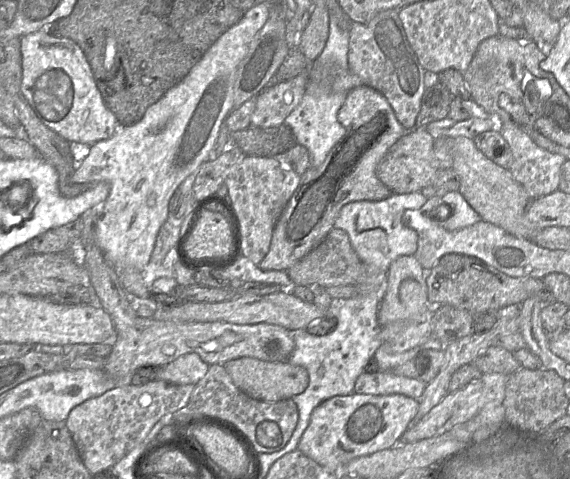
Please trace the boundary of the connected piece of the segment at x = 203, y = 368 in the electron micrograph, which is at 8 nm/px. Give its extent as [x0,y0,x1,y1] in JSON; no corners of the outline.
[151,353,209,384]

